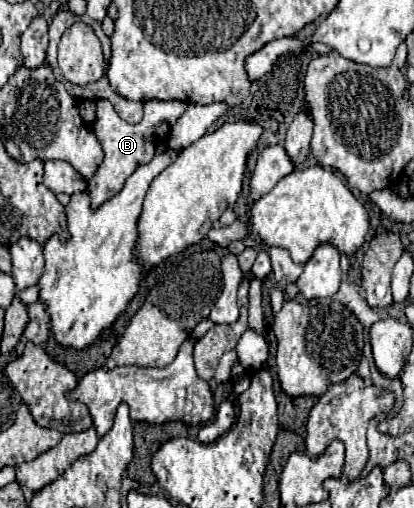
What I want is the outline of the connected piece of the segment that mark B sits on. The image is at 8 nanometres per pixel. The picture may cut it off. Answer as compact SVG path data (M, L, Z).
M98 99L96 105L98 105L98 109L96 109L96 121L92 125L92 131L96 133L96 137L100 139L100 143L104 147L104 161L98 167L98 171L88 179L88 195L92 199L92 205L100 207L106 199L116 195L124 187L124 181L136 171L138 165L144 165L154 157L156 143L166 137L170 127L176 123L176 119L188 107L188 103L184 103L184 101L156 101L156 99L146 101L144 103L144 117L138 125L126 123L114 111L112 103L106 99Z

